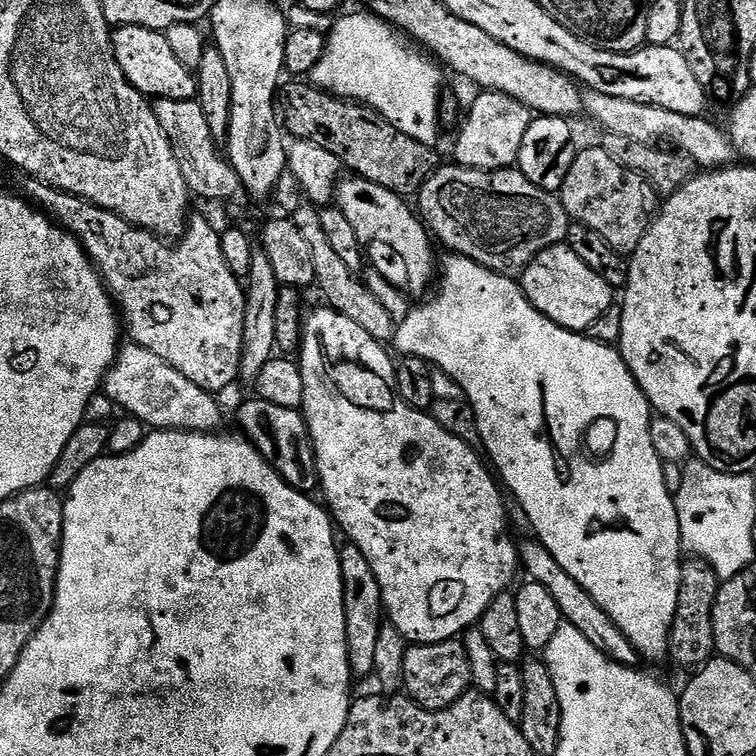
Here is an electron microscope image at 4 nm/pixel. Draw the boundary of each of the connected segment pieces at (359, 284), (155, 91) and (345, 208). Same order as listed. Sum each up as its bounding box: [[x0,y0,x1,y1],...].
[[290,202,397,342],[112,24,196,100],[334,174,438,297]]

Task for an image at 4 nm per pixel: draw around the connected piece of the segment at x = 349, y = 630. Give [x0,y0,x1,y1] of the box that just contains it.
[340,542,386,677]

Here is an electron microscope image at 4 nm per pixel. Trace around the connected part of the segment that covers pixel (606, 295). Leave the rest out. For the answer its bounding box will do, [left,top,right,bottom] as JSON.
[518,243,614,333]

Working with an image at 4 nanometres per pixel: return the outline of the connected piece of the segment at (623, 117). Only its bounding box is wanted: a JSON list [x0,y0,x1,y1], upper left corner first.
[586,92,738,170]

